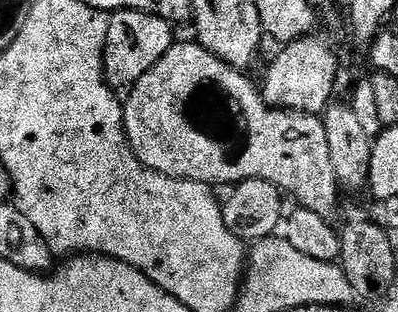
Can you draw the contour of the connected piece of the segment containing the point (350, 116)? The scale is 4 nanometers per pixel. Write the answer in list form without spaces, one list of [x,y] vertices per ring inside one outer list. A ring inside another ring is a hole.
[[[189,39],[189,41],[182,42],[181,45],[180,42],[174,43],[170,47],[170,51],[166,51],[166,55],[162,55],[162,59],[158,59],[158,63],[154,63],[154,67],[150,67],[150,71],[146,71],[146,75],[142,75],[142,79],[131,86],[129,93],[132,94],[129,95],[128,101],[126,97],[126,100],[123,102],[124,130],[134,155],[138,155],[138,159],[143,165],[158,171],[162,175],[170,175],[183,181],[201,181],[204,185],[211,185],[213,187],[219,187],[219,185],[232,187],[246,179],[262,179],[263,181],[270,182],[271,185],[277,185],[281,194],[287,195],[289,198],[292,196],[299,208],[309,209],[314,211],[314,215],[322,215],[322,219],[335,222],[337,220],[336,216],[340,213],[340,181],[348,189],[361,188],[363,190],[368,184],[374,138],[366,135],[360,120],[354,115],[351,104],[329,104],[322,114],[323,125],[320,122],[321,118],[311,113],[294,113],[291,109],[273,109],[264,100],[263,92],[258,88],[257,82],[255,85],[248,76],[247,72],[238,70],[232,65],[225,63],[222,59],[218,59],[209,49],[202,48],[195,40]],[[216,101],[228,101],[228,113],[216,113]]]

